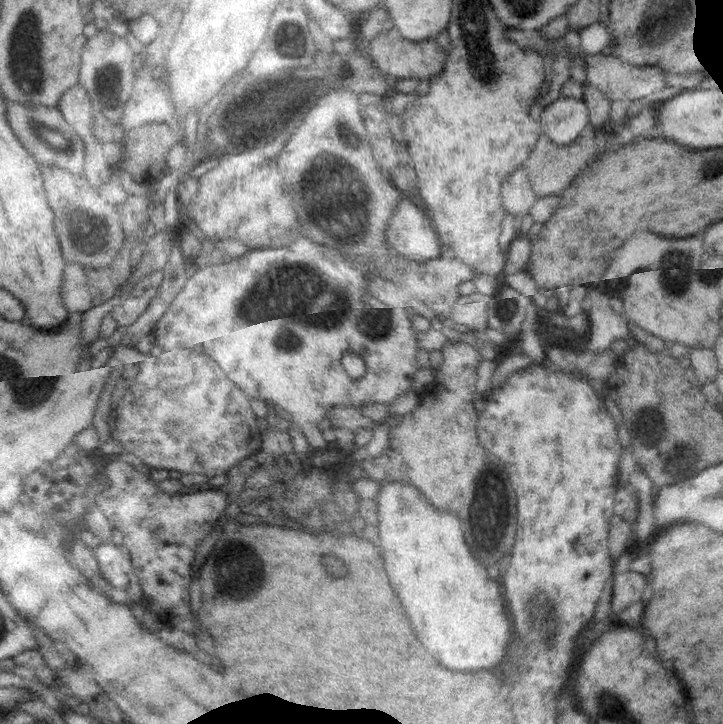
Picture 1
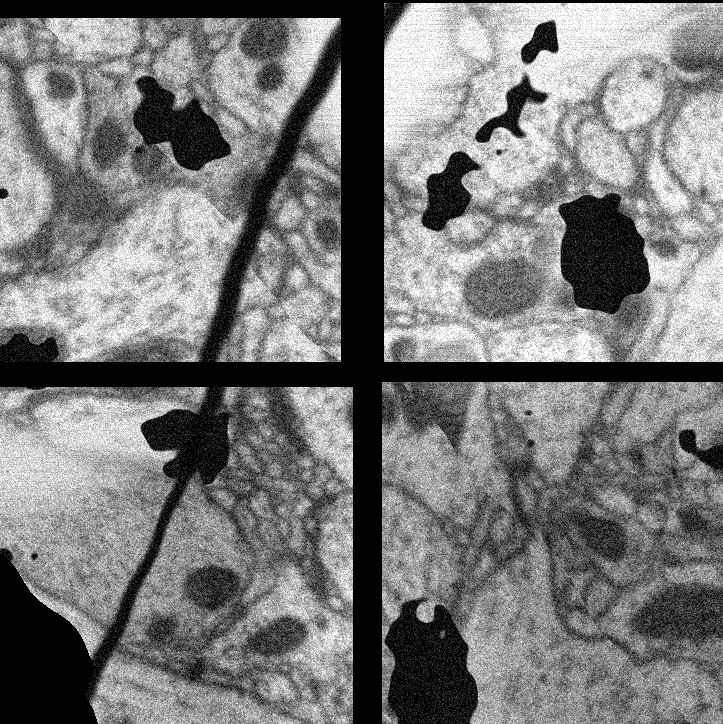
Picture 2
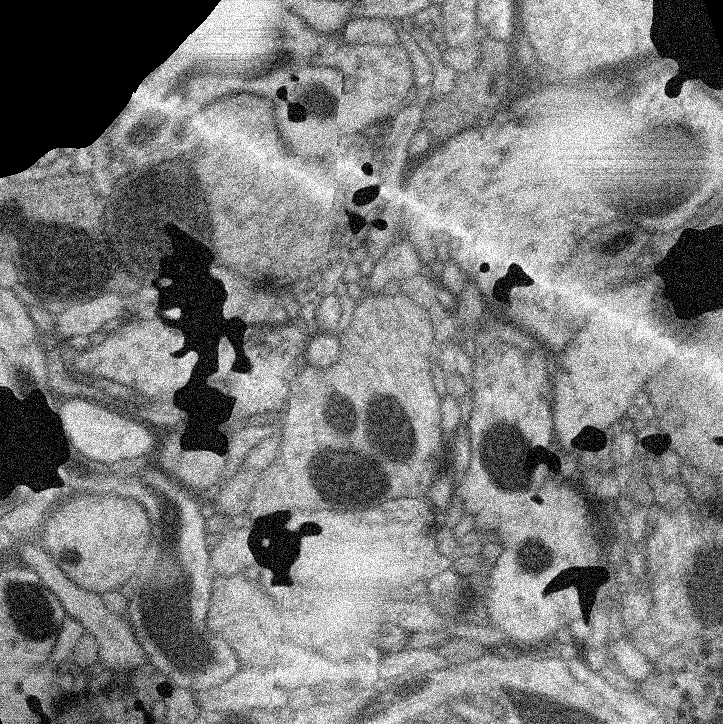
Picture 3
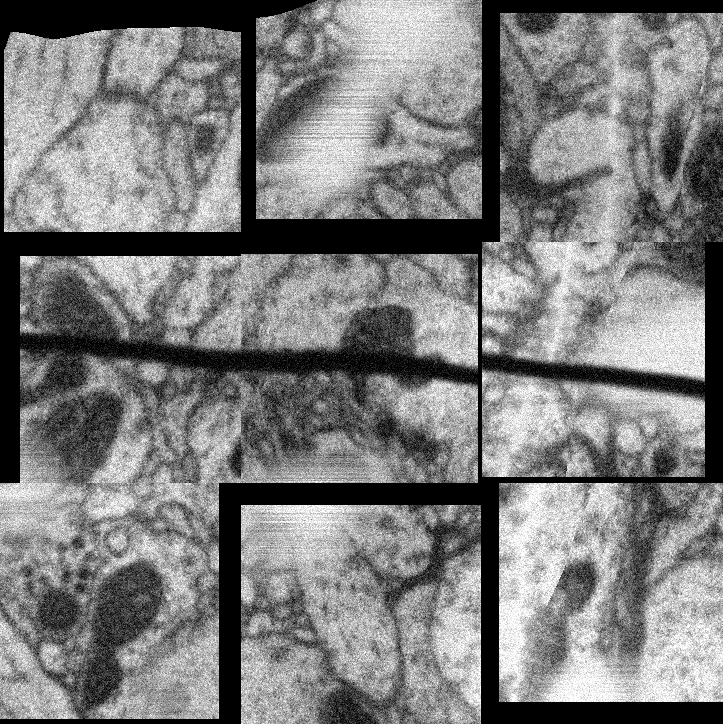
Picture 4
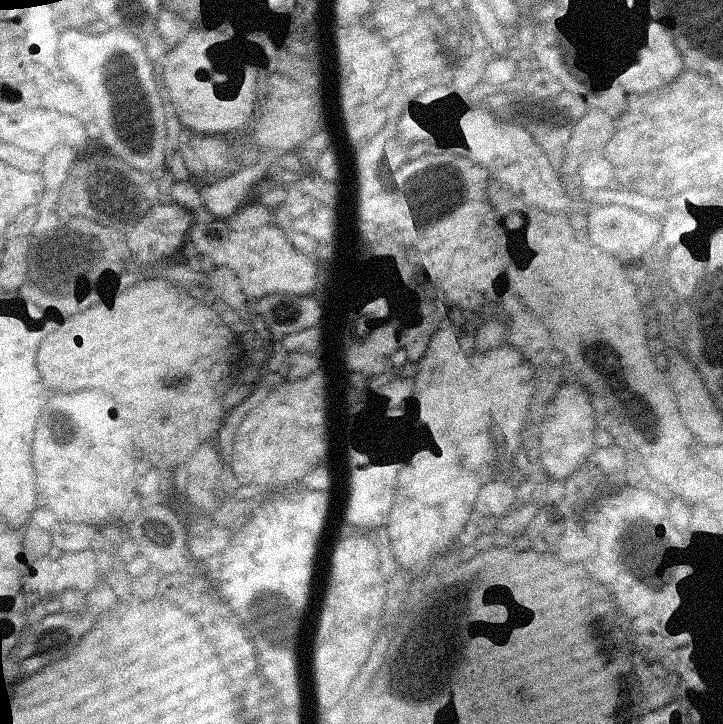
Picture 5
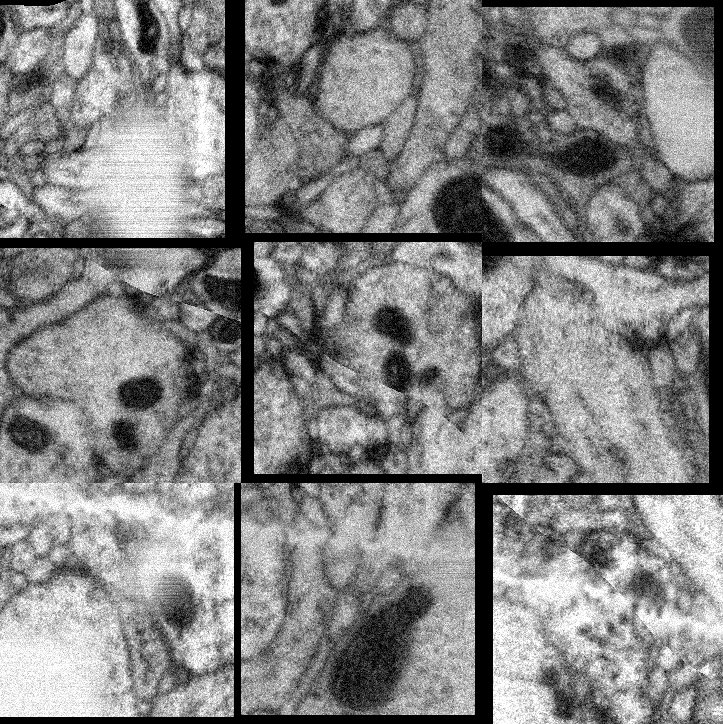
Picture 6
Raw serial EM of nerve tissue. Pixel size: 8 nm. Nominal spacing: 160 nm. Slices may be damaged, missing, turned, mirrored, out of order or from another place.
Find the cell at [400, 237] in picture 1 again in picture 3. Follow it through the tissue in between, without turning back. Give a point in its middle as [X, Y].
[321, 348]

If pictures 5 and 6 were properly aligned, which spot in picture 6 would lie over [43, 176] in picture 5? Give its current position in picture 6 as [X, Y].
[50, 205]

